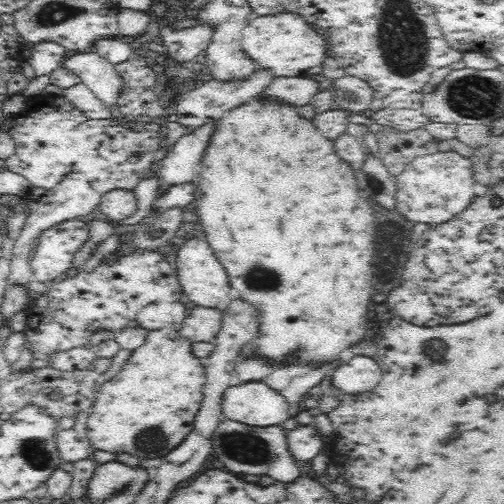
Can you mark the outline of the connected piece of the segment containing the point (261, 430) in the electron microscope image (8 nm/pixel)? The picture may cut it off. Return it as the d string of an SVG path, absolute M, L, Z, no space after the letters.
M220 415L210 441L209 460L218 460L217 464L222 470L228 470L234 474L255 474L256 476L268 476L276 482L292 482L300 476L300 470L292 455L286 449L285 430L279 425L258 426L232 420Z

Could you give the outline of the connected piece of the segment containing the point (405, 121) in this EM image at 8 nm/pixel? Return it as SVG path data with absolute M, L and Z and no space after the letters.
M391 107L374 109L370 118L374 123L402 132L423 128L430 122L420 109L394 109Z

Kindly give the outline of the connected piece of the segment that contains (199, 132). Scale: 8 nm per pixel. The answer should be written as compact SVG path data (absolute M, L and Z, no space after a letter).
M212 121L182 134L172 145L167 144L166 157L153 160L149 178L158 180L156 196L161 197L172 186L190 182L194 178L194 170L200 164L204 148L214 132Z

